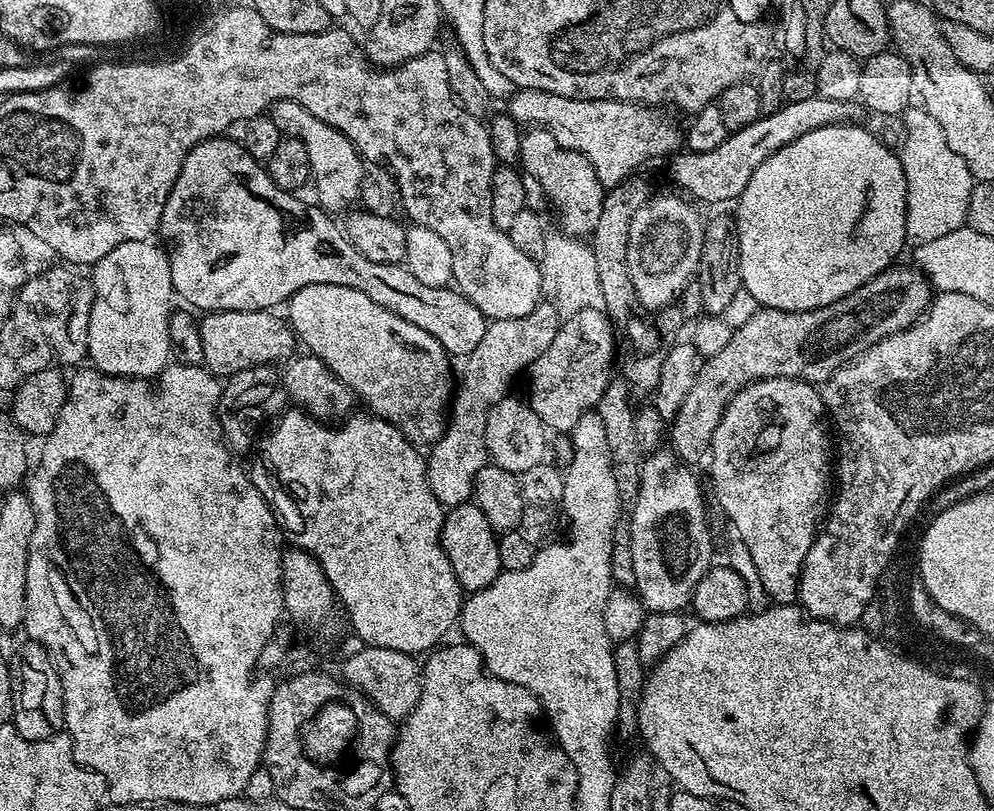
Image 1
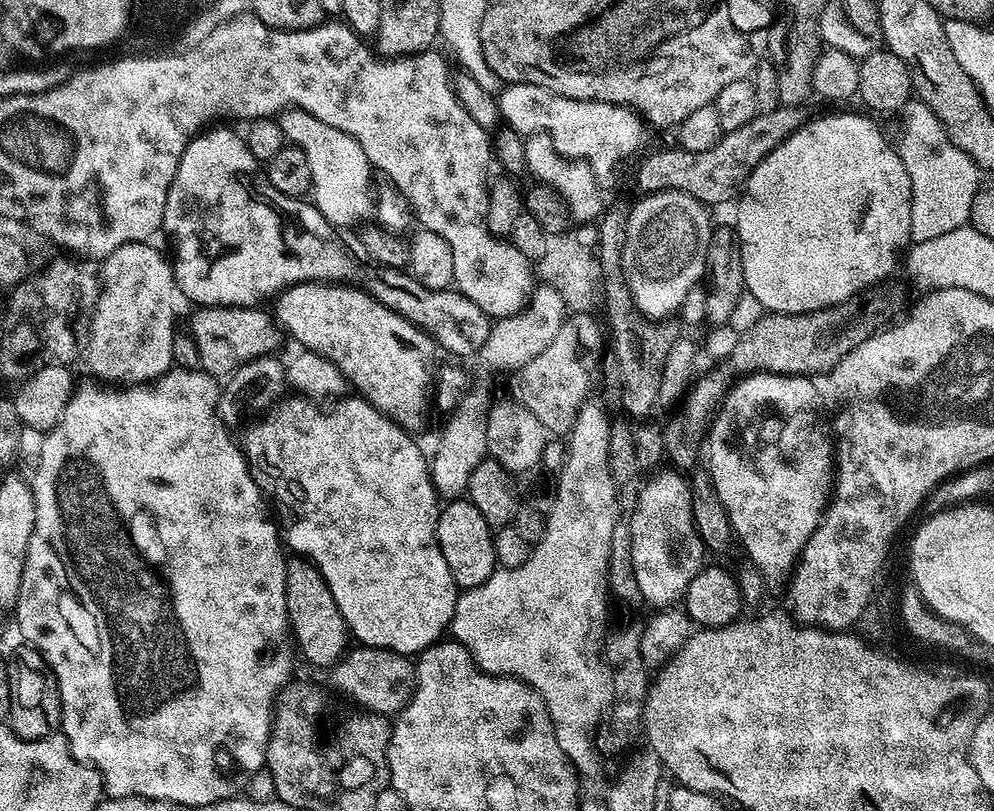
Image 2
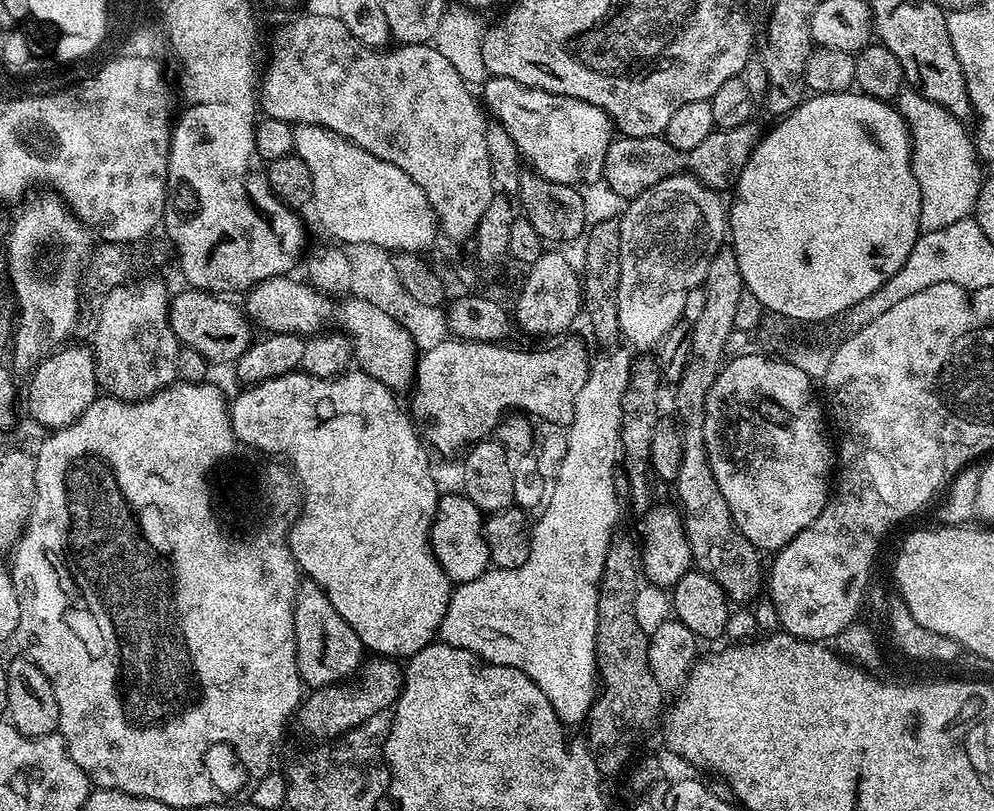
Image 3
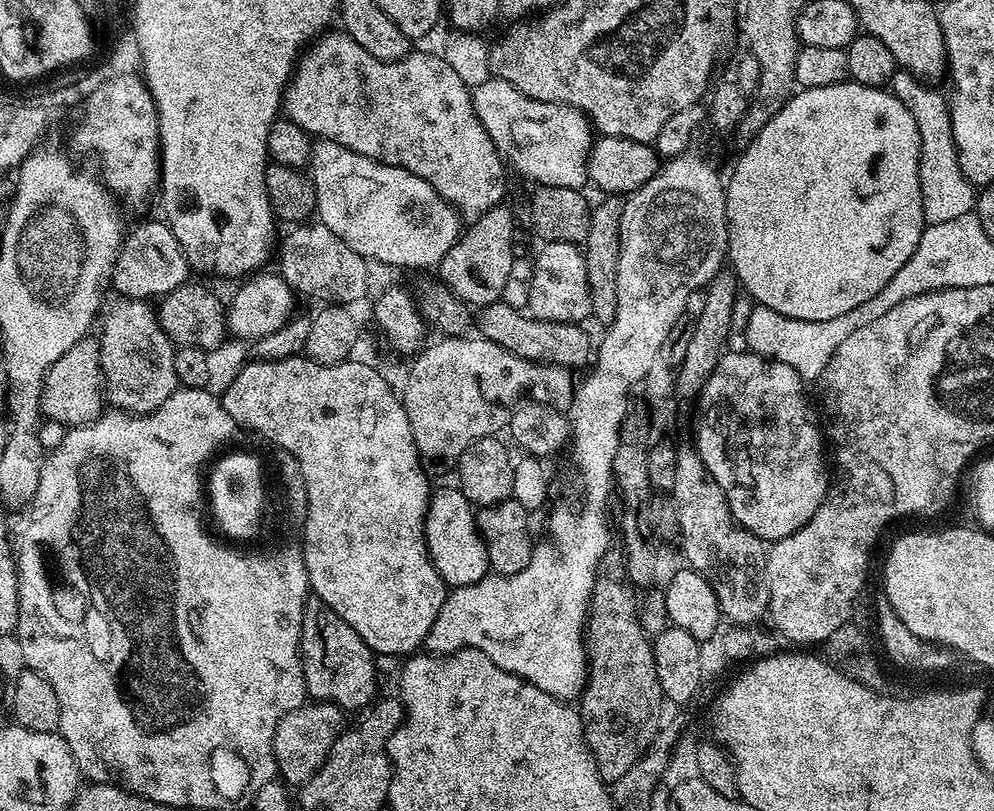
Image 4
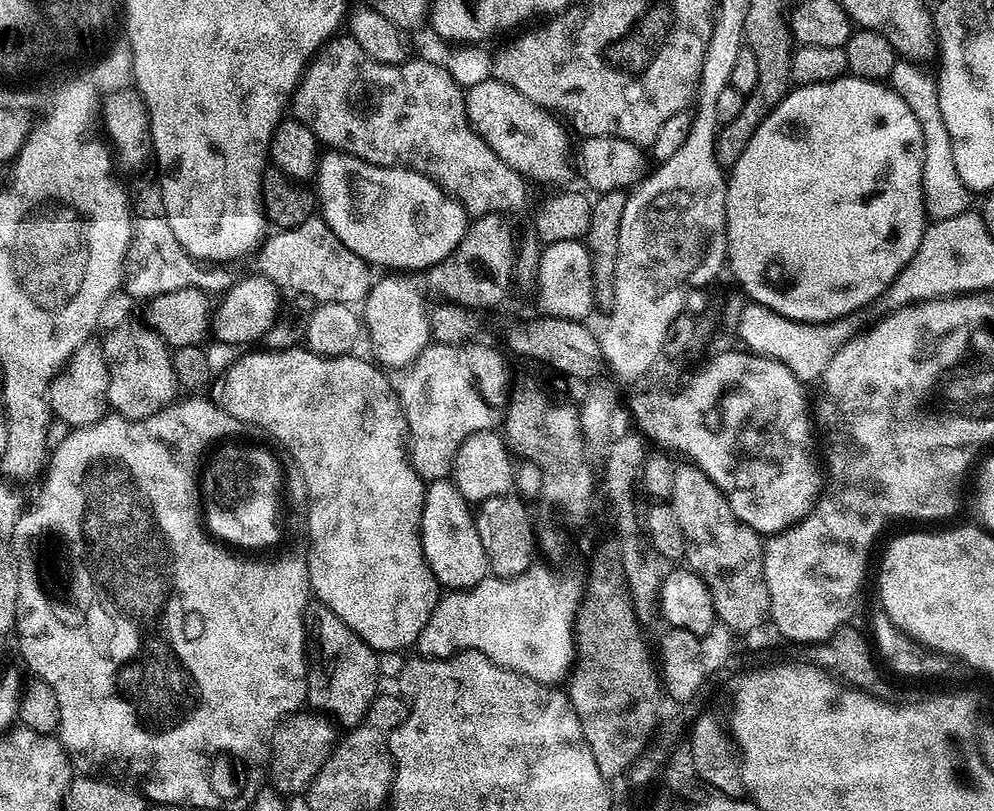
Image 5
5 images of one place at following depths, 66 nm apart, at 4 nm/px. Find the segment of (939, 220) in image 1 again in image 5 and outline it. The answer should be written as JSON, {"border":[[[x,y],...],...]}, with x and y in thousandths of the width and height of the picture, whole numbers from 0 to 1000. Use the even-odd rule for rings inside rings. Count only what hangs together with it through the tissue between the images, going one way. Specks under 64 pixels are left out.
{"border":[[[913,72],[902,73],[899,86],[895,95],[895,106],[915,131],[915,137],[920,139],[920,145],[924,145],[924,155],[928,155],[928,175],[930,176],[930,194],[928,195],[928,239],[930,240],[930,260],[938,271],[951,271],[960,269],[964,264],[975,260],[976,238],[974,232],[964,219],[964,210],[960,205],[960,185],[956,180],[956,165],[952,165],[952,150],[948,150],[948,131],[944,131],[944,106],[943,95],[938,94],[930,84],[925,84],[925,78]]]}

